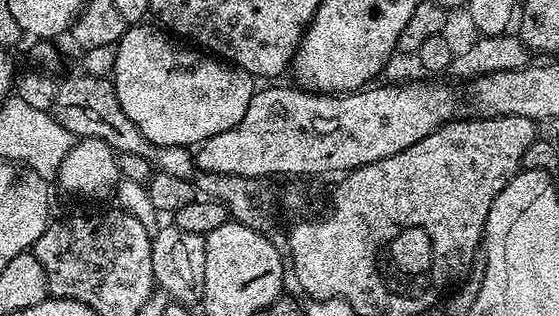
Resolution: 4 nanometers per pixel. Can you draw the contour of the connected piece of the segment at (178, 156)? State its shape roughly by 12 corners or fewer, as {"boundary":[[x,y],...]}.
{"boundary":[[111,79],[58,84],[54,117],[174,178],[193,175],[183,144],[160,147],[126,118]]}

